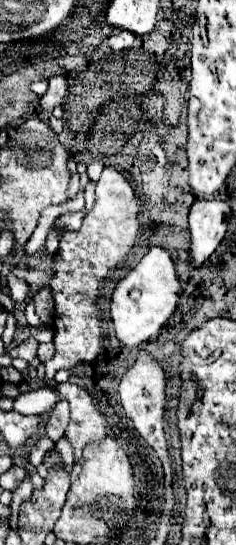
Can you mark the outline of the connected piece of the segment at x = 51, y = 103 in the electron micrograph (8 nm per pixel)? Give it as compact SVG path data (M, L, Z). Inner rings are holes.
M53 76L53 78L49 78L49 88L41 96L43 118L49 118L53 114L53 108L63 104L65 96L67 96L67 78L65 76Z

